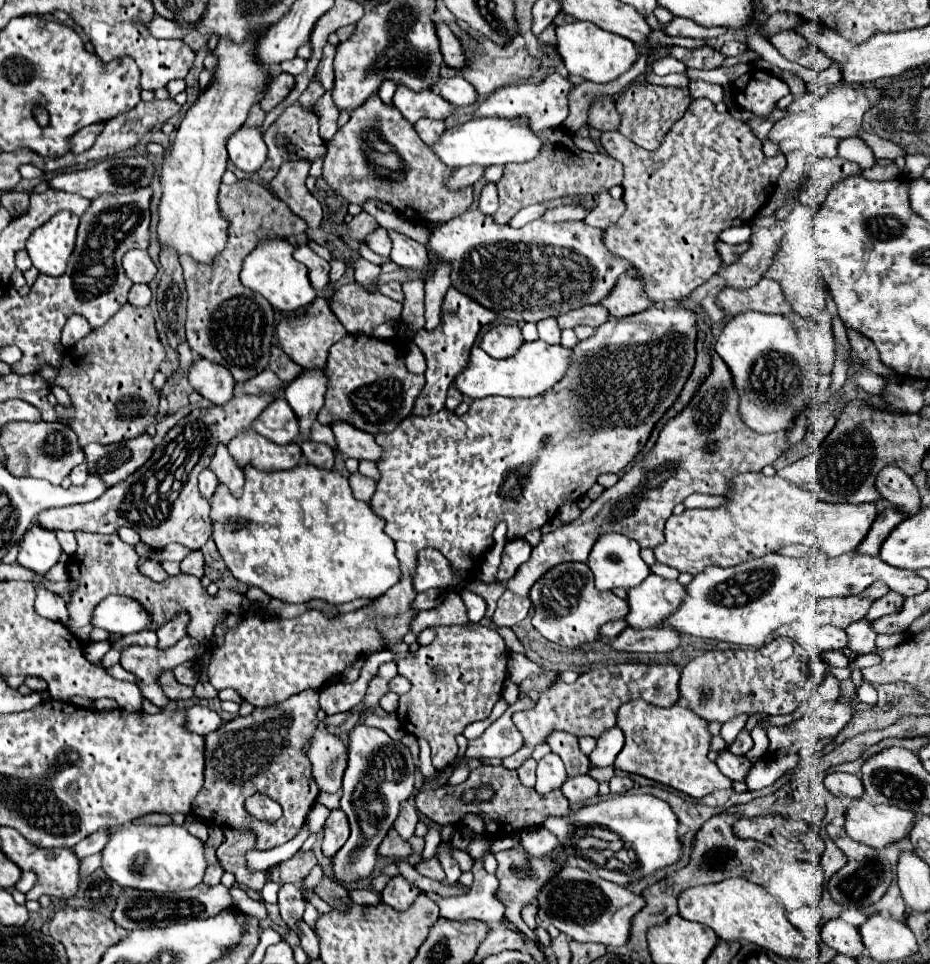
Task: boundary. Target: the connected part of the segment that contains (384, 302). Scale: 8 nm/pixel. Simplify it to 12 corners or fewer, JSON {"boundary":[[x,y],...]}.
{"boundary":[[351,282],[331,310],[349,334],[371,336],[403,304]]}

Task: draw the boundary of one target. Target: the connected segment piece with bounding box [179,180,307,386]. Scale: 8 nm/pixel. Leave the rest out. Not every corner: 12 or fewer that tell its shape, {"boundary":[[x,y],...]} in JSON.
{"boundary":[[253,180],[221,184],[227,244],[179,258],[189,346],[241,386],[269,366],[273,306],[241,284],[267,236],[307,228]]}

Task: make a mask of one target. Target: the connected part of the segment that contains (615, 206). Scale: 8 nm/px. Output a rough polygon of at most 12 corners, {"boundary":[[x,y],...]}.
{"boundary":[[609,192],[599,196],[597,211],[584,222],[605,230],[621,218],[623,201]]}

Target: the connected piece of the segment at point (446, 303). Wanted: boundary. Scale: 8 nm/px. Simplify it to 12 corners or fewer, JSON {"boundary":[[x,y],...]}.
{"boundary":[[451,286],[441,326],[419,330],[427,384],[415,416],[445,406],[479,330],[497,318]]}

